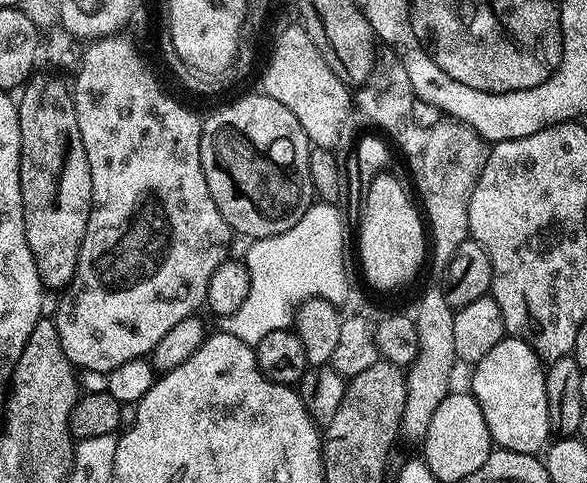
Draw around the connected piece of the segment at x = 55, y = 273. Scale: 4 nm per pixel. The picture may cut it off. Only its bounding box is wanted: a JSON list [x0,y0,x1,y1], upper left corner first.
[20,70,92,290]

